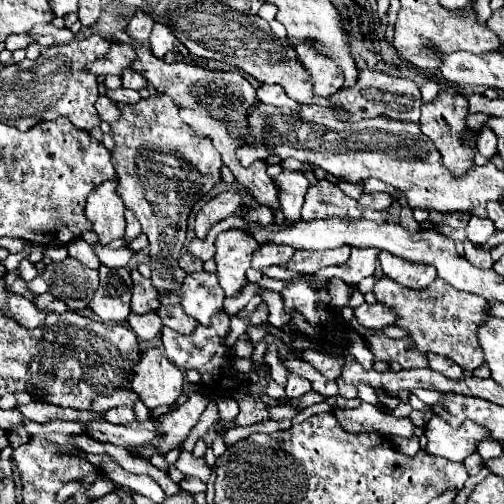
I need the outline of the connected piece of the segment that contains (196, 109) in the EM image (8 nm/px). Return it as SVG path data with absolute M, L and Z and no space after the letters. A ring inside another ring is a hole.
M131 38L135 44L135 54L137 58L133 60L131 68L137 70L139 74L143 74L157 92L163 92L167 96L171 96L179 108L181 108L181 116L183 120L187 120L187 124L193 124L195 132L201 132L201 136L207 136L213 140L215 148L219 150L219 154L223 156L223 164L233 172L233 176L237 178L237 182L241 184L241 188L253 196L253 200L259 206L267 206L271 208L271 212L275 214L279 208L277 202L277 192L273 186L273 180L267 176L265 168L267 162L257 160L253 166L243 168L235 150L245 144L245 138L249 134L249 124L247 124L247 106L257 104L257 96L255 96L255 88L245 80L245 76L241 72L219 72L219 70L205 70L201 66L195 64L185 64L185 62L173 62L167 64L165 60L159 60L151 54L149 50L149 41L140 41Z

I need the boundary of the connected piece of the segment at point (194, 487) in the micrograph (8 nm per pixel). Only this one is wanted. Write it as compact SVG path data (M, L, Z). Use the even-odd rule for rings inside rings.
M187 478L187 480L183 480L179 486L181 486L183 490L187 490L187 492L191 492L191 494L199 494L199 492L205 492L205 490L207 490L205 482L201 482L199 478Z

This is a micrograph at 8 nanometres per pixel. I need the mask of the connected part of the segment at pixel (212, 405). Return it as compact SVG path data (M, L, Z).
M215 401L209 402L205 411L202 413L198 423L191 430L190 435L184 441L183 447L187 451L192 451L199 438L203 438L206 432L215 425L220 419L219 411Z

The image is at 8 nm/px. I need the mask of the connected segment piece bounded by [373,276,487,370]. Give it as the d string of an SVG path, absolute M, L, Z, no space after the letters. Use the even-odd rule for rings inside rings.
M383 276L377 278L373 292L381 304L395 308L399 316L397 326L409 332L409 338L415 340L419 352L445 356L459 364L463 370L475 370L483 364L483 350L475 340L475 324L483 320L483 312L487 312L487 302L479 300L479 296L455 292L455 288L443 284L443 280L439 278L435 278L425 289L412 290Z

